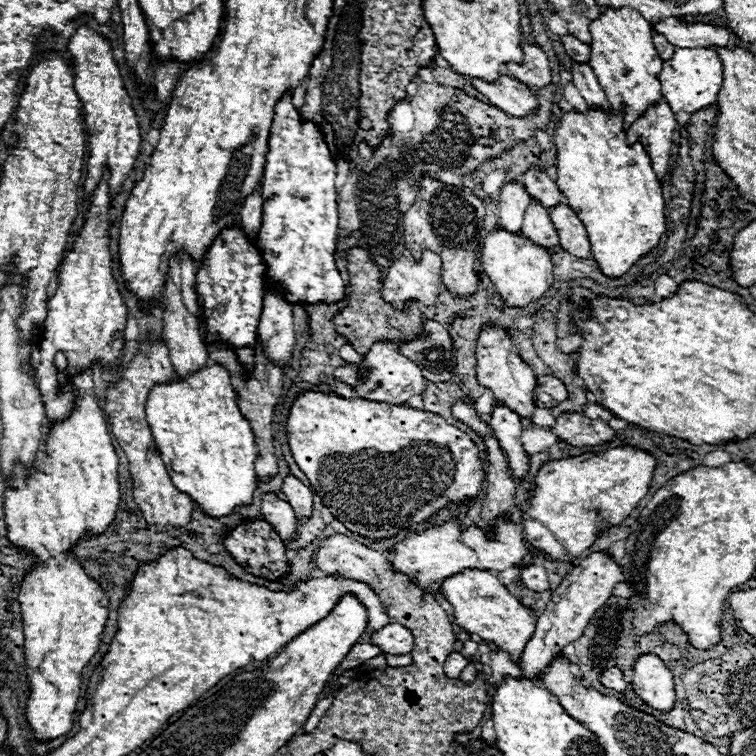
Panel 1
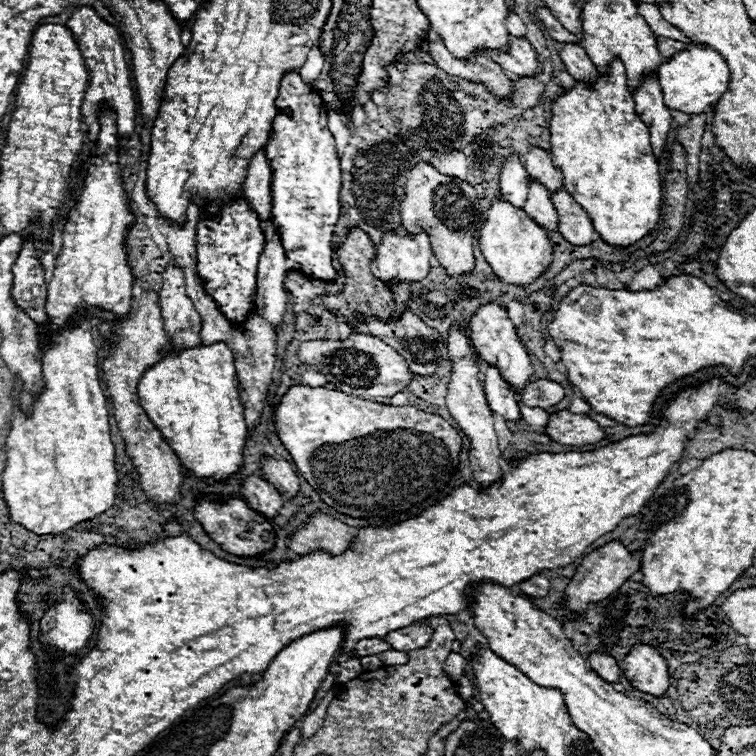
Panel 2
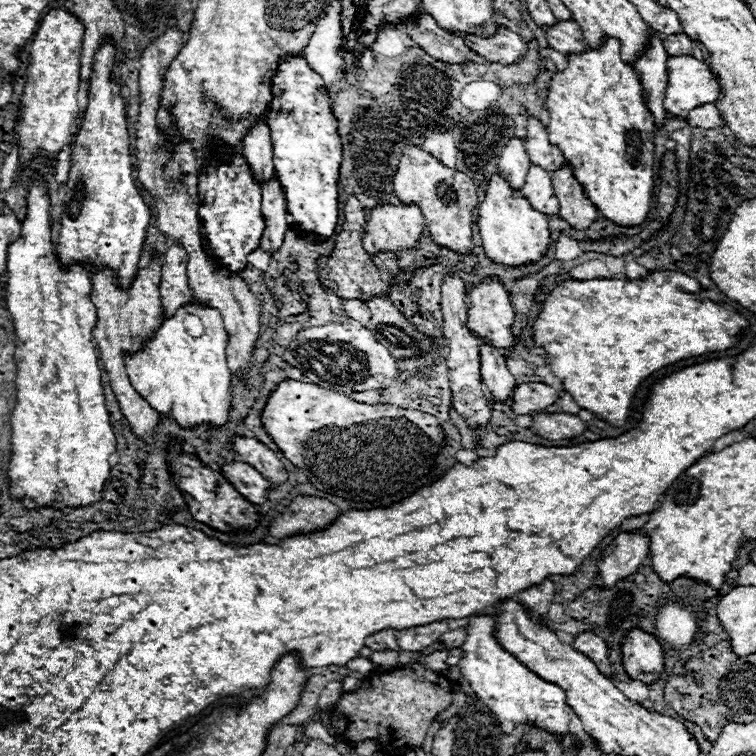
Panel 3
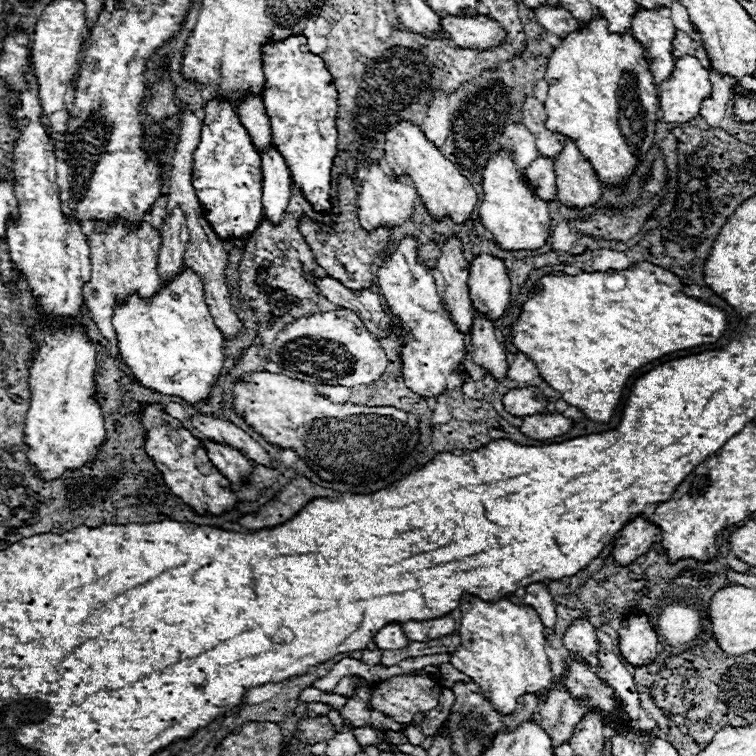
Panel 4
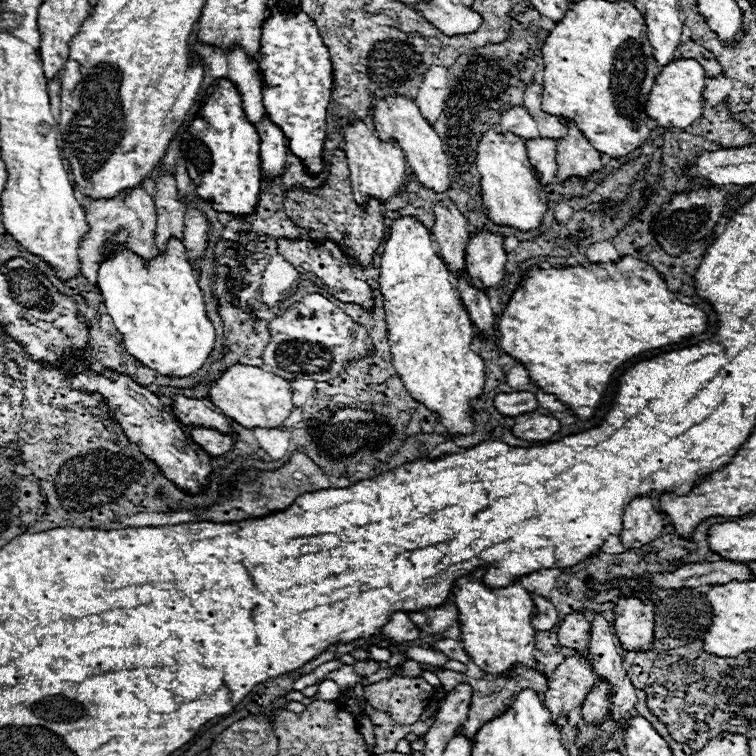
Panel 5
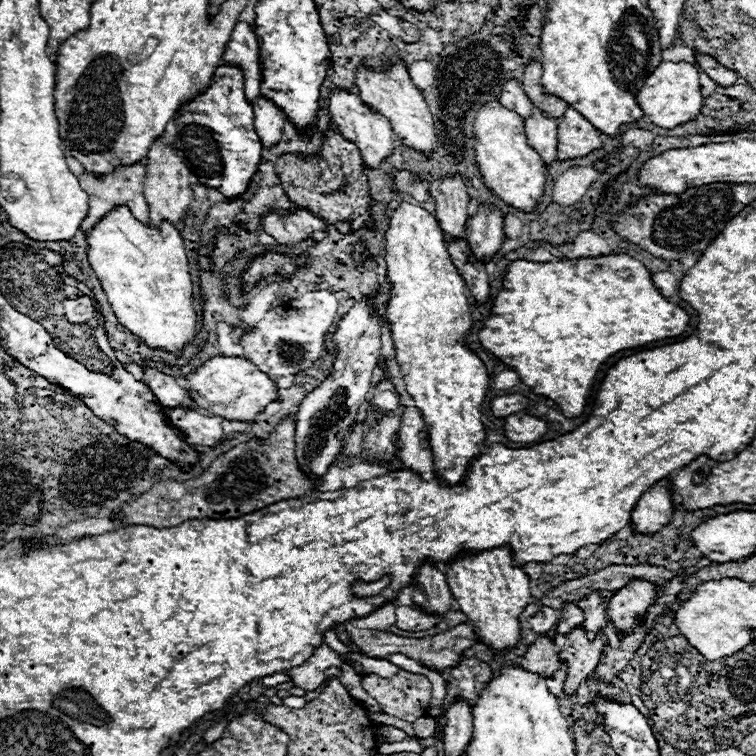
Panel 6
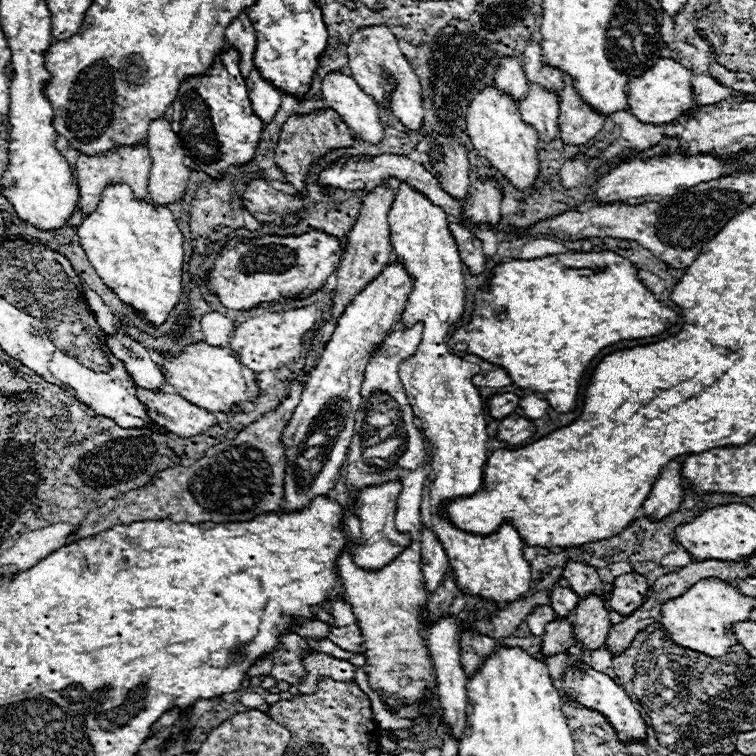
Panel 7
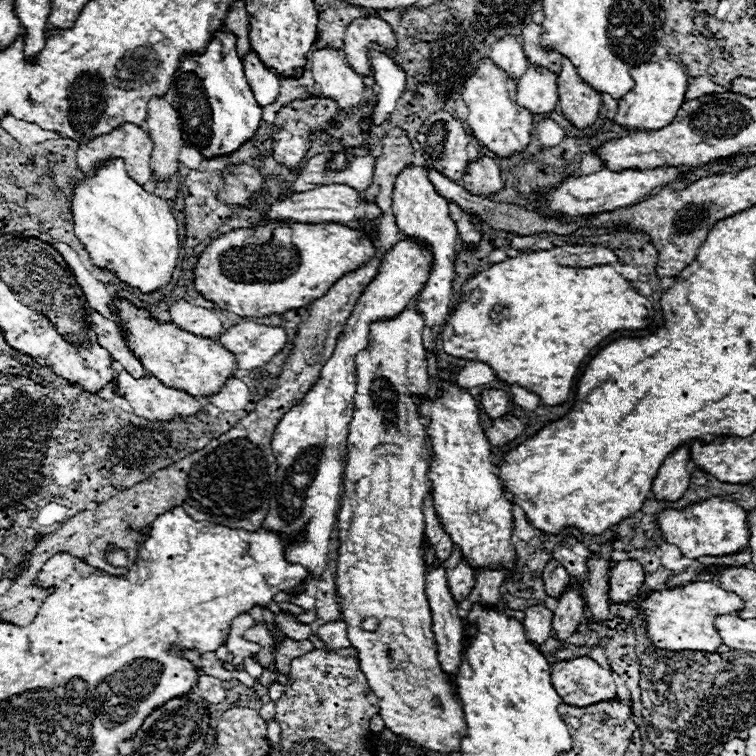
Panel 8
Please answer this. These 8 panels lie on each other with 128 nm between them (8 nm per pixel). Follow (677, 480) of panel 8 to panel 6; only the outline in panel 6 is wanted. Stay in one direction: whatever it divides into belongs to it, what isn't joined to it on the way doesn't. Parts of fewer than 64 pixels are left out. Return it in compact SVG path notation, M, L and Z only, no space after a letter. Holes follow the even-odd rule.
M660 480L650 486L650 490L644 492L636 504L638 506L634 506L630 516L632 528L640 534L656 534L656 530L664 528L670 522L670 516L674 512L668 480Z

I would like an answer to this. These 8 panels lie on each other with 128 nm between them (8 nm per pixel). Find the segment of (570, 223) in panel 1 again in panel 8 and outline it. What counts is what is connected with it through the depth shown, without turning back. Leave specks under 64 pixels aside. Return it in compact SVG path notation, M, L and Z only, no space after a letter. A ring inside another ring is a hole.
M562 58L562 72L558 80L562 116L576 128L590 128L600 112L600 94L580 80L568 58Z

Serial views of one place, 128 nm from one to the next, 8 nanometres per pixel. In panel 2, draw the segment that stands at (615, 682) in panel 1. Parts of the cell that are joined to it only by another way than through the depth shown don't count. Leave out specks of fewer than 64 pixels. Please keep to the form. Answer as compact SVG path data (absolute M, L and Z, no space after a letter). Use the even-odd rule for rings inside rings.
M636 644L624 660L622 670L630 684L640 692L664 696L670 688L666 658L662 658L660 652L648 644ZM596 652L596 654L590 654L588 660L590 660L590 666L594 668L594 672L600 674L600 678L604 678L604 680L610 682L610 684L618 682L618 678L620 678L622 672L620 672L620 668L618 668L618 662L616 662L612 656Z

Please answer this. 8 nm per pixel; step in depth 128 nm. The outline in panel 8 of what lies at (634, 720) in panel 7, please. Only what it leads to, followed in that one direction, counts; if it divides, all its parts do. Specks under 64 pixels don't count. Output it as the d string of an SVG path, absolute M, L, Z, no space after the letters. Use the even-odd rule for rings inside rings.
M588 656L556 662L552 666L552 684L562 702L572 706L592 706L616 698L612 674Z

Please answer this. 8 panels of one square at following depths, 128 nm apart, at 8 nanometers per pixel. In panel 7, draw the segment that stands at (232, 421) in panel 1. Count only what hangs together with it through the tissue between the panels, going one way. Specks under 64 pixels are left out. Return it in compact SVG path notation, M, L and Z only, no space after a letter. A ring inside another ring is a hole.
M126 184L108 186L94 214L86 216L78 228L78 240L88 256L88 262L94 266L102 282L128 306L136 310L142 320L160 328L182 294L182 264L184 264L184 248L182 248L182 232L166 206L154 208L148 202L138 202L132 196L132 190Z

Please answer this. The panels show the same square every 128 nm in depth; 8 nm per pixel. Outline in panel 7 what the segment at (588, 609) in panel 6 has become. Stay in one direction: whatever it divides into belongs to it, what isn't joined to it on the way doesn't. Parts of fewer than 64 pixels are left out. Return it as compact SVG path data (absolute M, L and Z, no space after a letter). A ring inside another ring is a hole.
M568 562L564 578L570 582L570 588L578 594L578 598L586 598L590 594L600 594L604 598L604 584L592 566L586 566L584 562Z

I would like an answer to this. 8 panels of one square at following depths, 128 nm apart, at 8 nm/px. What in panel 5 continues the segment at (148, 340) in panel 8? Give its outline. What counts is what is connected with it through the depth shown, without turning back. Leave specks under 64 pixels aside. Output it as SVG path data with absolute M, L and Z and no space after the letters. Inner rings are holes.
M234 364L222 374L218 382L210 388L210 398L222 414L230 416L244 428L284 428L286 418L294 412L292 388L286 378L280 378L264 368Z

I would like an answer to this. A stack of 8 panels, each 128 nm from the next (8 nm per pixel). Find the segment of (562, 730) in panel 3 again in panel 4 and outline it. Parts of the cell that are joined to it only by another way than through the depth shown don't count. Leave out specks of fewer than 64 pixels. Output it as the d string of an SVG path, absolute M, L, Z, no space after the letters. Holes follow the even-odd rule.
M464 596L460 612L462 624L458 634L462 642L452 654L450 664L470 676L500 714L512 714L518 706L518 698L524 694L538 694L544 702L544 696L554 686L554 674L544 652L544 624L538 614L530 606L514 606L508 596L498 602Z

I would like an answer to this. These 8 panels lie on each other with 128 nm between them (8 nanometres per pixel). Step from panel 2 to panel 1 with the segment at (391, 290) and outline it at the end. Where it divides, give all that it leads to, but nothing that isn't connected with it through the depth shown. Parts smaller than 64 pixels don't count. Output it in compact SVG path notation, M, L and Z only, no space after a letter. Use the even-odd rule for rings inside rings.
M352 248L346 256L348 262L348 276L350 276L350 296L346 308L334 318L336 330L344 334L344 338L354 346L354 350L364 356L372 344L376 342L408 342L414 340L424 332L422 328L422 312L414 302L408 302L408 306L398 312L388 306L388 302L382 298L382 282L380 282L380 270L372 260L368 258L368 252L362 248Z

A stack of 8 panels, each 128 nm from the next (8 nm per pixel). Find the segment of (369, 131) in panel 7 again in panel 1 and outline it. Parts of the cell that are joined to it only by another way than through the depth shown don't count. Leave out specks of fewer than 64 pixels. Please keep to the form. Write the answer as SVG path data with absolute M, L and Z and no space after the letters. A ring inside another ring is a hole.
M426 250L420 264L416 260L412 260L410 256L408 258L406 256L400 256L392 264L392 268L390 268L390 272L388 272L386 280L384 280L384 286L382 286L384 300L390 302L396 310L404 310L406 300L414 300L420 306L436 306L438 294L444 288L442 286L442 278L440 278L440 272L442 272L442 264L440 264L440 258L434 252L428 252Z

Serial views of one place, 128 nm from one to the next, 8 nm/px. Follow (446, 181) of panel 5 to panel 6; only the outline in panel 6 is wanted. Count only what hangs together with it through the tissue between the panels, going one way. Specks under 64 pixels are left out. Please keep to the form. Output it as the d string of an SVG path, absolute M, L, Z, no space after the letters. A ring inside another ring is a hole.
M394 64L390 68L390 72L386 72L386 74L358 68L356 86L358 86L358 96L362 98L362 102L368 104L368 108L372 112L378 112L388 118L394 134L400 138L400 142L404 146L424 152L426 156L430 156L438 148L438 138L436 138L436 130L434 130L434 122L432 122L428 104L426 104L424 96L420 94L420 90L412 84L410 74L404 68L404 64Z

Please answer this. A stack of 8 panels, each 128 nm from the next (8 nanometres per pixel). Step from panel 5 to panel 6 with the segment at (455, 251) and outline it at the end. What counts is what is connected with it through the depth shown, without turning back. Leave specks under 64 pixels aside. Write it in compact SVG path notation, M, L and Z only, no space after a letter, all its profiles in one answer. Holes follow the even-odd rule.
M444 178L442 182L430 182L428 186L430 196L436 202L436 220L440 222L440 228L444 230L444 236L464 238L466 220L468 220L468 194L466 184L462 178Z

